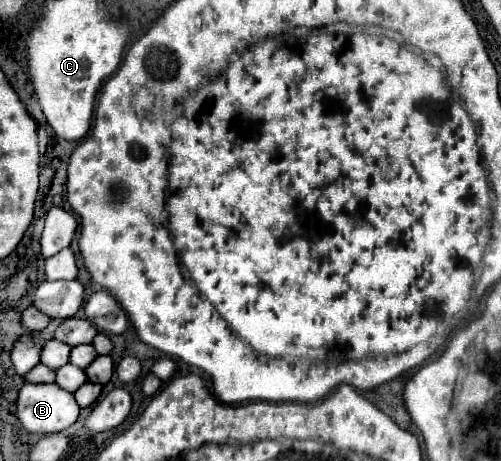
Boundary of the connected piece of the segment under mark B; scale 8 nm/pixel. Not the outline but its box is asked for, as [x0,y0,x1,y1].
[16,384,80,434]

